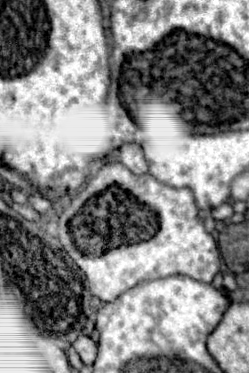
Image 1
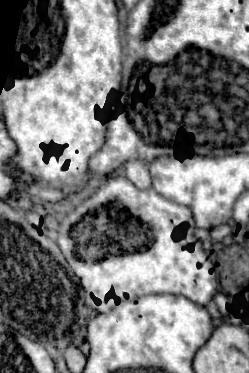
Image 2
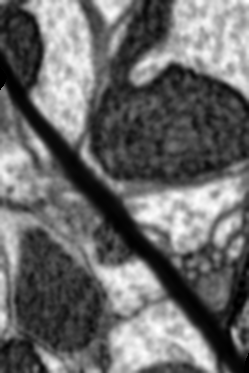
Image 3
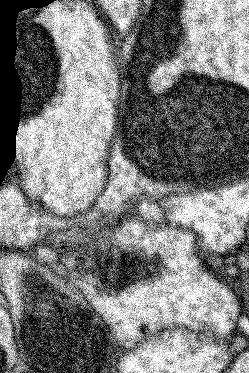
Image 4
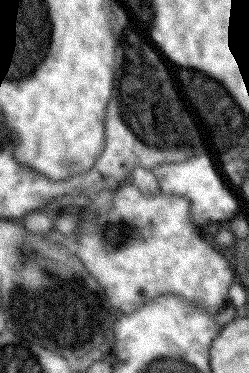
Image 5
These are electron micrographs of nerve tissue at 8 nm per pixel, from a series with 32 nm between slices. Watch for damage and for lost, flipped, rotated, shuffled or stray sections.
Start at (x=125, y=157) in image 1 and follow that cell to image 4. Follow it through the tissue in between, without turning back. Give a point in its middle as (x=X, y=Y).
(x=150, y=211)

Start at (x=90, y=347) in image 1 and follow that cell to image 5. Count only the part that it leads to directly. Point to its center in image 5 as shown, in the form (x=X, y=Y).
(x=99, y=372)

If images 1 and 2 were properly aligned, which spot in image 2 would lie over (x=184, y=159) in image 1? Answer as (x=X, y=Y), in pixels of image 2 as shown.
(x=188, y=175)

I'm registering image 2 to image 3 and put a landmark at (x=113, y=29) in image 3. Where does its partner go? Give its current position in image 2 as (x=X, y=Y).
(x=133, y=6)

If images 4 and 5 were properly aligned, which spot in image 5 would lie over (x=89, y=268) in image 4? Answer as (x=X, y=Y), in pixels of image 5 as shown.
(x=87, y=231)

